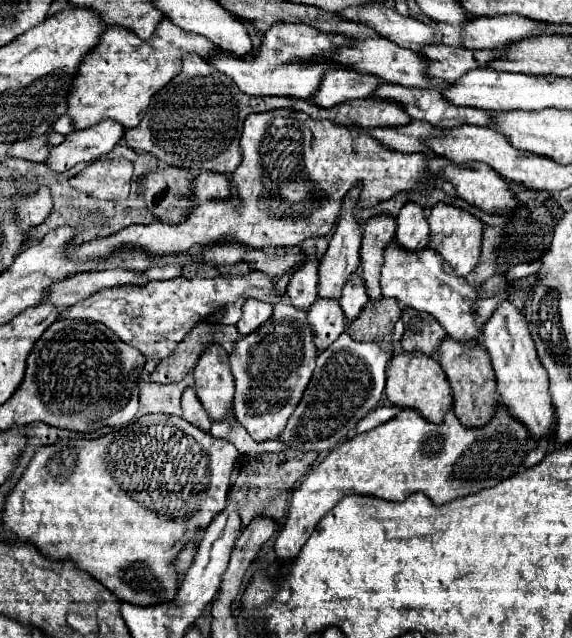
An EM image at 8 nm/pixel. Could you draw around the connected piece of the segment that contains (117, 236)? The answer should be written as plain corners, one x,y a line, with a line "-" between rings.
273,109
273,111
263,111
263,113
249,113
245,123
243,123
243,135
241,135
241,153
243,153
243,161
241,165
233,171
231,175
231,187
237,189
237,195
231,195
229,199
219,199
219,201
205,201
201,205
197,205
193,211
191,211
191,217
187,217
185,225
167,225
163,221
155,221
151,225
129,225
125,229
121,229
119,233
113,233
109,237
99,237
95,241
89,241
89,243
83,243
83,245
77,245
77,247
71,247
67,249
65,257
67,261
71,263
103,263
107,261
107,257
111,257
113,253
117,251
129,251
129,249
139,249
143,251
147,257
167,257
167,255
187,255
187,253
197,253
197,247
199,249
205,249
209,245
219,245
221,241
235,241
239,245
245,245
249,249
263,249
263,247
277,247
277,245
299,245
303,239
307,237
319,237
319,235
327,235
337,217
339,217
339,211
341,211
341,199
347,195
347,191
357,183
357,181
363,181
363,203
359,203
359,207
371,207
375,205
377,201
383,201
383,199
389,199
393,195
397,195
399,191
409,191
409,189
415,189
415,187
423,187
423,181
425,181
425,171
427,171
427,163
425,163
425,155
423,153
401,153
401,151
393,151
393,149
387,149
383,143
379,143
377,139
373,139
365,129
361,129
359,125
339,125
335,121
315,121
311,119
307,113
301,113
301,111
293,111
293,109

